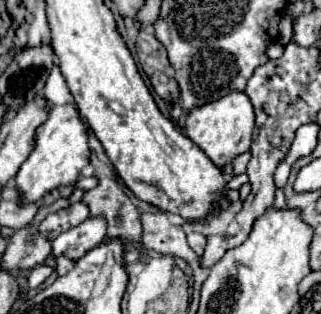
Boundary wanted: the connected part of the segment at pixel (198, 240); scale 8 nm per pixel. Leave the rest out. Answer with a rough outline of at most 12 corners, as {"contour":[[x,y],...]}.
{"contour":[[188,233],[188,245],[196,255],[204,253],[206,237],[202,233]]}

